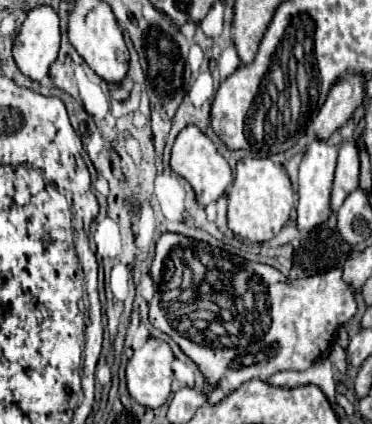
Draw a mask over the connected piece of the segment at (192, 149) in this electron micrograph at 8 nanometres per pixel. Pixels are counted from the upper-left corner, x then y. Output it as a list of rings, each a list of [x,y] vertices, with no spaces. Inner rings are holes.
[[[187,125],[177,135],[171,151],[171,169],[189,181],[201,205],[217,201],[225,193],[225,189],[233,183],[233,169],[229,167],[227,159],[217,151],[215,143],[197,125]]]

